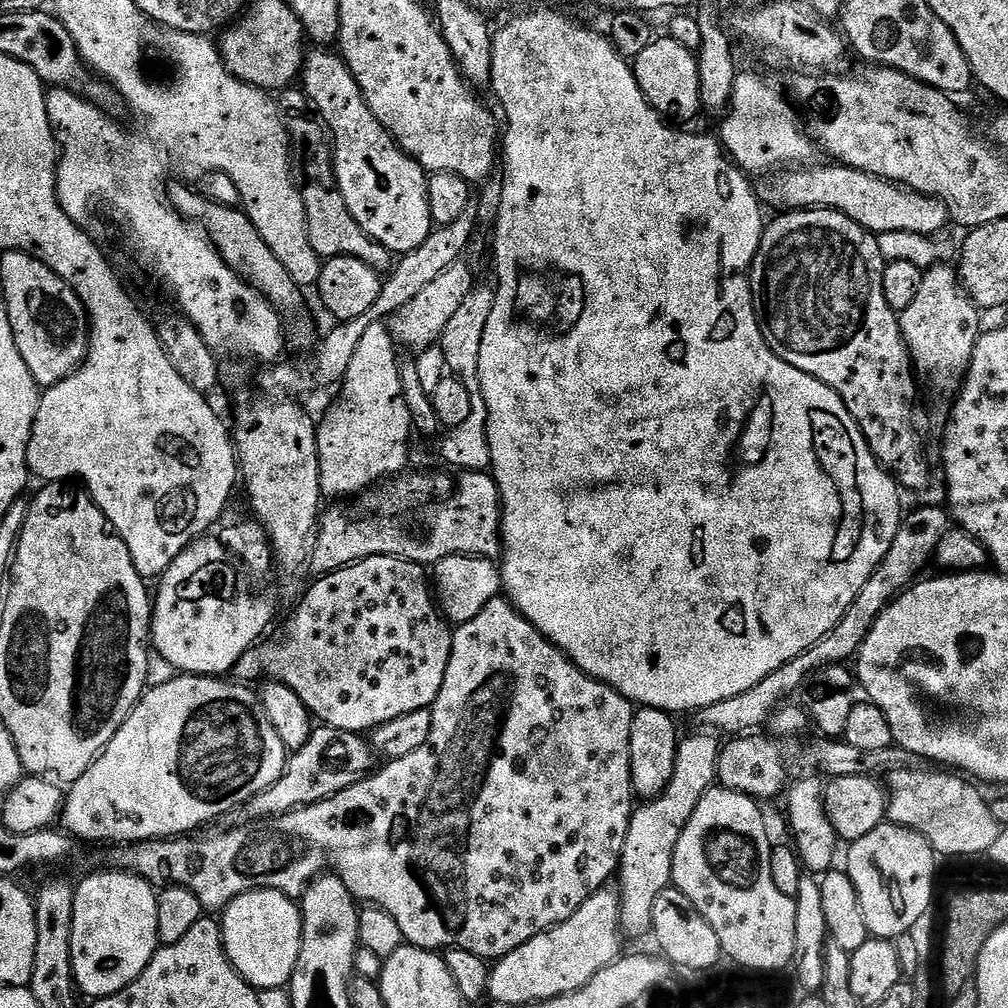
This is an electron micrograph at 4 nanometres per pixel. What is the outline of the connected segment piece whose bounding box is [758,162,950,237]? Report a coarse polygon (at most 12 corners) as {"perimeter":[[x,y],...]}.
{"perimeter":[[796,168],[758,195],[829,208],[865,232],[935,237],[946,206],[869,172]]}

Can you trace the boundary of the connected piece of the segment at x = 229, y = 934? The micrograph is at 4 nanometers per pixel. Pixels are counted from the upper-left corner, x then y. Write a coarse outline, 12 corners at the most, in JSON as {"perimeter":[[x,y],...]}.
{"perimeter":[[265,888],[223,909],[226,954],[247,984],[291,981],[300,904]]}

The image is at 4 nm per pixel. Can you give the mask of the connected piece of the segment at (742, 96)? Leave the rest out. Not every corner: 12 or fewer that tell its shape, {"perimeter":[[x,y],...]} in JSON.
{"perimeter":[[737,75],[718,139],[748,174],[808,148],[774,85]]}

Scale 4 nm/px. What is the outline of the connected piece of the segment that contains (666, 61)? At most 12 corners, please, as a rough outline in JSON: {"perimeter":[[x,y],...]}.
{"perimeter":[[653,39],[634,57],[636,81],[661,117],[702,112],[697,53]]}

